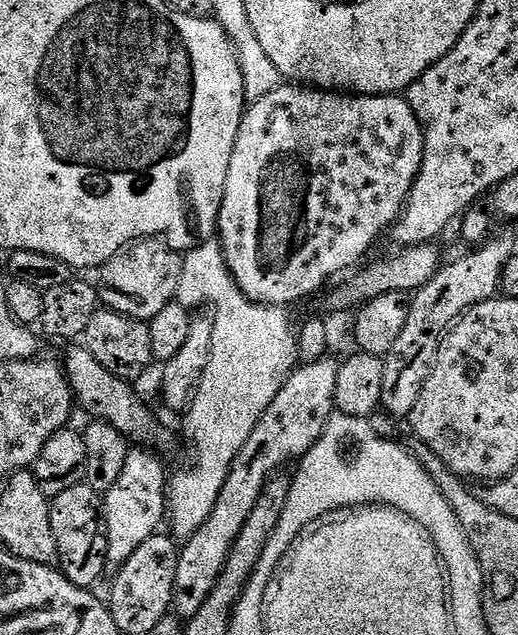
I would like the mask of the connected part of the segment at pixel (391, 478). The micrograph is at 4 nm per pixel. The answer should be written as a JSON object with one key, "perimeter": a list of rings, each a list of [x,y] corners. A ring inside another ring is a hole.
{"perimeter":[[[339,415],[339,416],[338,416],[338,417],[337,417],[337,418],[335,418],[335,419],[333,419],[333,420],[331,420],[331,422],[330,422],[330,427],[329,427],[329,428],[327,428],[327,429],[326,429],[326,432],[325,432],[325,434],[323,434],[323,435],[322,435],[322,439],[321,439],[321,440],[319,440],[319,441],[318,441],[318,445],[316,445],[316,447],[315,447],[315,448],[314,448],[314,449],[313,449],[313,450],[312,450],[312,451],[310,451],[310,452],[308,452],[308,453],[306,453],[306,455],[305,455],[305,457],[304,457],[304,459],[303,459],[303,460],[302,460],[302,461],[301,461],[301,464],[302,464],[302,463],[303,463],[303,464],[302,464],[302,473],[300,473],[300,474],[299,474],[299,476],[298,476],[298,478],[297,478],[297,479],[296,479],[296,480],[295,480],[295,482],[294,482],[294,486],[293,486],[293,485],[292,485],[292,487],[291,487],[291,488],[290,488],[290,489],[289,489],[289,493],[290,493],[290,500],[289,500],[289,501],[288,501],[288,502],[287,502],[287,506],[286,506],[286,518],[287,518],[287,521],[288,521],[288,522],[289,522],[289,523],[290,523],[290,524],[291,524],[291,521],[292,521],[292,530],[293,530],[293,532],[294,532],[294,533],[296,533],[296,536],[301,536],[301,537],[303,537],[303,536],[311,536],[311,535],[312,535],[312,534],[316,534],[316,530],[317,530],[317,529],[318,529],[318,527],[320,527],[320,526],[321,526],[321,525],[323,525],[323,524],[325,524],[325,523],[327,523],[327,521],[329,521],[329,520],[330,520],[330,519],[331,519],[331,518],[334,518],[334,517],[337,517],[337,516],[338,516],[338,515],[339,515],[339,514],[349,514],[349,513],[352,513],[352,512],[356,512],[356,511],[358,511],[358,510],[359,510],[359,509],[371,509],[371,508],[395,508],[395,509],[396,509],[396,510],[400,510],[400,511],[404,511],[404,512],[405,512],[405,513],[407,513],[407,514],[413,514],[413,516],[416,516],[416,517],[418,517],[418,520],[421,520],[421,521],[422,521],[422,524],[426,524],[426,525],[429,525],[429,527],[430,527],[430,528],[432,528],[432,529],[433,529],[433,530],[434,530],[434,535],[436,535],[436,536],[437,536],[437,538],[438,538],[438,540],[439,540],[439,541],[441,541],[441,547],[442,547],[442,549],[444,549],[444,551],[446,551],[446,559],[448,559],[448,561],[450,561],[450,566],[451,566],[451,567],[452,567],[452,569],[453,569],[453,570],[454,570],[454,572],[483,572],[483,570],[482,570],[482,563],[481,563],[481,562],[480,562],[480,561],[478,561],[478,556],[477,556],[477,554],[475,554],[475,553],[474,553],[474,550],[473,550],[473,548],[472,548],[472,546],[471,546],[471,545],[470,545],[470,542],[469,542],[469,540],[468,540],[468,538],[467,538],[467,537],[466,537],[466,534],[465,534],[465,530],[464,530],[464,529],[463,529],[463,528],[462,528],[462,526],[461,526],[461,522],[460,522],[460,521],[459,521],[459,520],[458,520],[458,516],[457,516],[457,514],[456,514],[456,513],[454,513],[454,506],[453,506],[453,503],[452,503],[452,500],[451,500],[451,497],[450,497],[450,496],[449,496],[449,495],[447,495],[447,496],[445,496],[445,494],[444,494],[444,493],[442,493],[442,492],[441,492],[441,490],[440,490],[440,489],[438,489],[438,484],[437,484],[437,482],[436,482],[436,481],[434,481],[434,480],[433,480],[433,478],[432,478],[432,477],[430,477],[430,472],[429,472],[429,470],[428,470],[428,469],[426,469],[426,468],[425,468],[425,466],[424,466],[424,465],[422,465],[422,464],[421,464],[421,462],[420,462],[420,461],[418,461],[418,460],[417,460],[417,458],[416,458],[416,457],[414,457],[414,456],[409,456],[409,454],[408,454],[408,453],[406,453],[406,452],[405,452],[405,450],[404,450],[404,449],[402,449],[402,448],[401,448],[401,446],[400,446],[400,445],[398,445],[398,444],[394,444],[394,445],[392,445],[392,446],[391,446],[391,448],[390,448],[390,446],[389,446],[389,444],[388,444],[388,443],[387,443],[387,442],[386,442],[386,441],[384,441],[384,440],[382,440],[382,439],[380,439],[380,438],[378,438],[378,432],[377,432],[377,430],[376,430],[376,429],[374,429],[374,428],[373,428],[373,426],[372,426],[372,425],[370,425],[370,423],[371,423],[371,421],[370,421],[370,420],[369,420],[369,419],[366,419],[366,418],[363,418],[363,417],[360,417],[360,416],[343,416],[343,415]],[[389,448],[390,448],[390,468],[382,468],[382,463],[384,463],[384,462],[385,462],[385,460],[386,460],[386,451],[388,451],[388,450],[389,450]]]}

